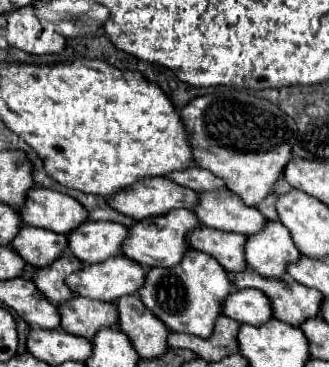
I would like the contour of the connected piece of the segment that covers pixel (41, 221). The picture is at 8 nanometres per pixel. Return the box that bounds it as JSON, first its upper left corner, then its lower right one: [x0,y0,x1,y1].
[19,186,87,234]

